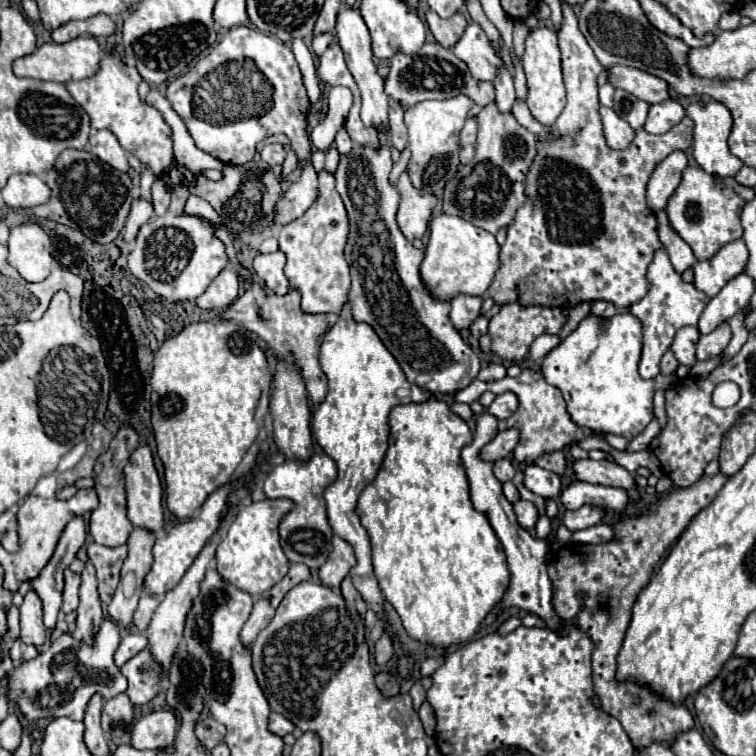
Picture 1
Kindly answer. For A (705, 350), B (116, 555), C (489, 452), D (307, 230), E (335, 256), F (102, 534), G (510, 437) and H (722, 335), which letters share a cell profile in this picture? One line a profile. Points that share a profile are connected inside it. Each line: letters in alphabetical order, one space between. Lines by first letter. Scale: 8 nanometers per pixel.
A H
B
C G
D E
F

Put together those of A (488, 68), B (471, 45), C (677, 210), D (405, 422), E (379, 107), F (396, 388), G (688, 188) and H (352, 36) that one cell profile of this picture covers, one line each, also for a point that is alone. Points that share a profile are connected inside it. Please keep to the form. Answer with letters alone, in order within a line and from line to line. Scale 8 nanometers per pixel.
A B
C G
D
E H
F

